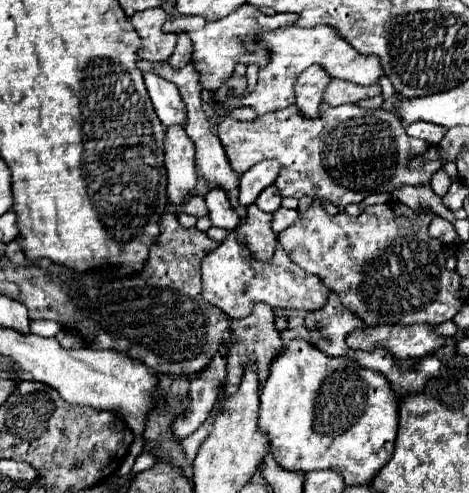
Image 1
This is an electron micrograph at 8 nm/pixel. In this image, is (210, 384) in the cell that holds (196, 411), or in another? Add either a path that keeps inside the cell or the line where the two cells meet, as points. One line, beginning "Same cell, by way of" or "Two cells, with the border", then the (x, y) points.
Same cell, by way of (200, 407)

